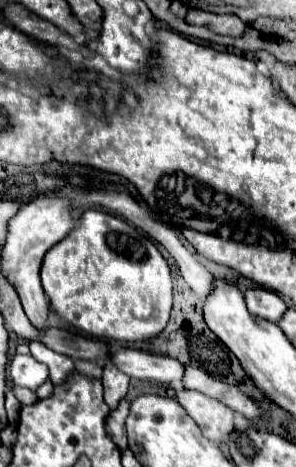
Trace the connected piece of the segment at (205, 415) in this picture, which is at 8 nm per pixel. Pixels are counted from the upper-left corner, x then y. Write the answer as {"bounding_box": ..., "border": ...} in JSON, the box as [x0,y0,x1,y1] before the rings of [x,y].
{"bounding_box":[176,389,234,443],"border":[[[180,389],[176,401],[196,421],[206,439],[220,443],[234,431],[234,413],[228,405],[192,389]]]}

